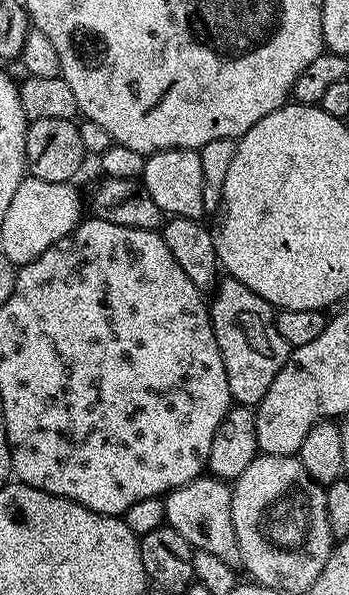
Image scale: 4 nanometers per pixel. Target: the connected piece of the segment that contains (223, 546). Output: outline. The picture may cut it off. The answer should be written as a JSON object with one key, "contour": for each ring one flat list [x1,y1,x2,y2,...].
{"contour":[[199,476,188,484,177,486,165,495,166,521,195,550,212,552,224,564,238,568,242,566,240,544,236,540,236,528,232,524,231,487,223,479,213,476]]}

